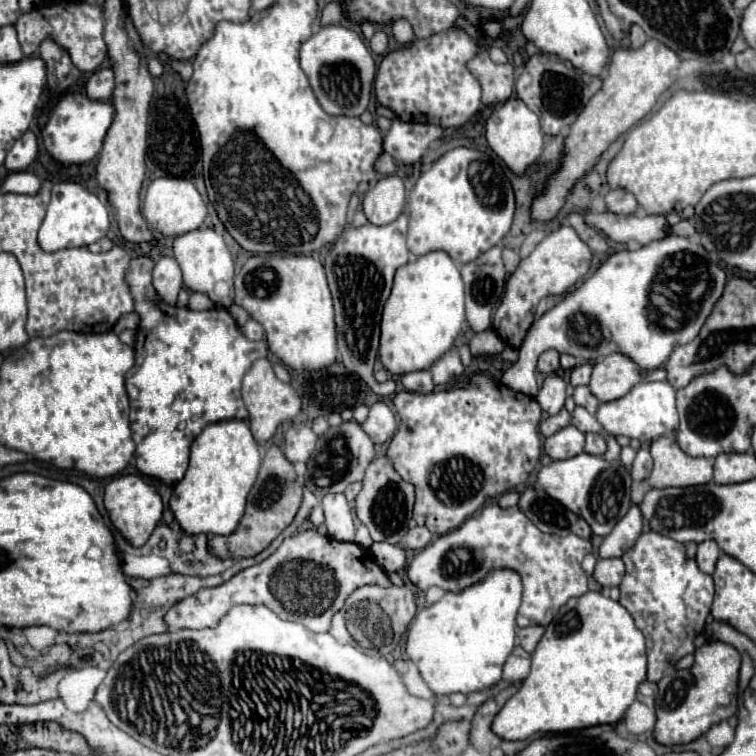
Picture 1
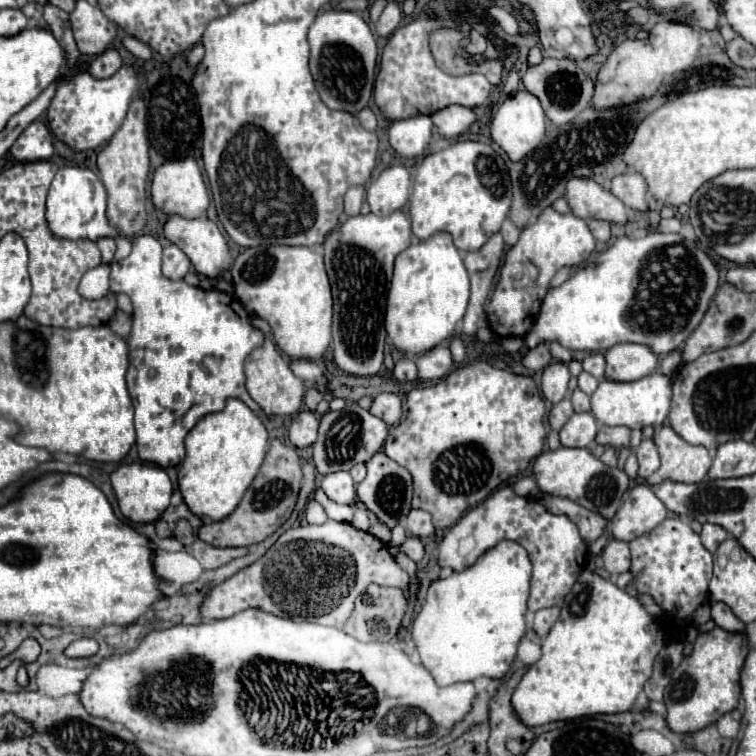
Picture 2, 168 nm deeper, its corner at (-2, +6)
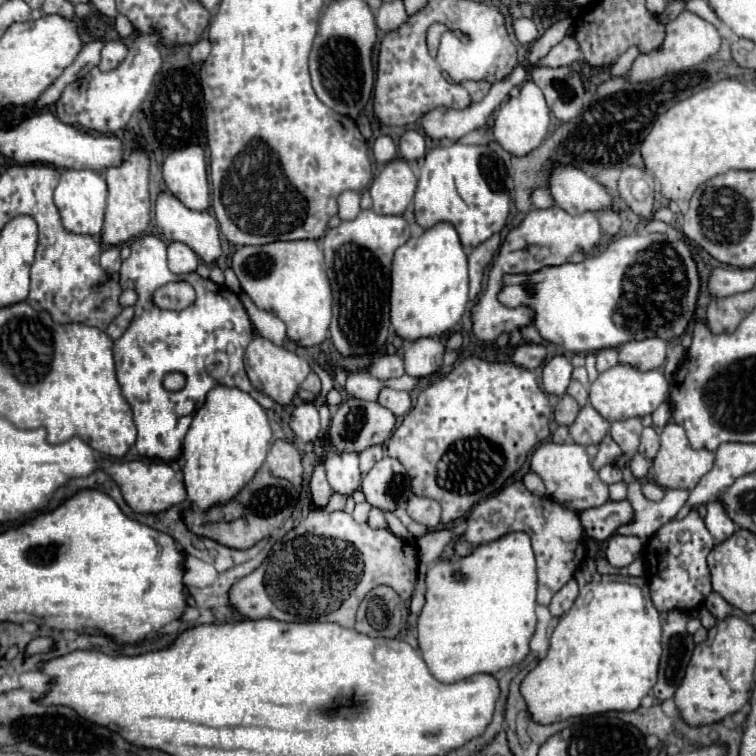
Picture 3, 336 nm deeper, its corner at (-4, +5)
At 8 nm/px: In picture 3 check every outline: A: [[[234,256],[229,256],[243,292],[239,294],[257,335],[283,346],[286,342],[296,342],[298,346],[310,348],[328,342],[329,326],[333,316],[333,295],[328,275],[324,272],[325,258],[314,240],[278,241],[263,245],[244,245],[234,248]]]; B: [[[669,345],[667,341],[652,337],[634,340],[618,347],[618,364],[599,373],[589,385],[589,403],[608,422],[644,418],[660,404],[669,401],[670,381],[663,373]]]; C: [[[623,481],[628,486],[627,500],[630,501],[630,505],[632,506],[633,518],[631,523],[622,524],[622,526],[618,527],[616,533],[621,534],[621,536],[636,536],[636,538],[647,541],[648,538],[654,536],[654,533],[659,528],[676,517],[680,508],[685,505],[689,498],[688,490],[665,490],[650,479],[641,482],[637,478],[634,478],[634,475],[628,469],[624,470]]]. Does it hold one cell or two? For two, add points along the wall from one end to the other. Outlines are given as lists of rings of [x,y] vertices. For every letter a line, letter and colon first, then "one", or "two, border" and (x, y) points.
A: two, border (243, 292), (258, 307), (270, 311), (284, 324), (287, 341)
B: two, border (618, 363), (630, 364), (642, 371), (661, 369)
C: two, border (642, 482), (641, 491), (652, 500), (659, 500), (666, 490)

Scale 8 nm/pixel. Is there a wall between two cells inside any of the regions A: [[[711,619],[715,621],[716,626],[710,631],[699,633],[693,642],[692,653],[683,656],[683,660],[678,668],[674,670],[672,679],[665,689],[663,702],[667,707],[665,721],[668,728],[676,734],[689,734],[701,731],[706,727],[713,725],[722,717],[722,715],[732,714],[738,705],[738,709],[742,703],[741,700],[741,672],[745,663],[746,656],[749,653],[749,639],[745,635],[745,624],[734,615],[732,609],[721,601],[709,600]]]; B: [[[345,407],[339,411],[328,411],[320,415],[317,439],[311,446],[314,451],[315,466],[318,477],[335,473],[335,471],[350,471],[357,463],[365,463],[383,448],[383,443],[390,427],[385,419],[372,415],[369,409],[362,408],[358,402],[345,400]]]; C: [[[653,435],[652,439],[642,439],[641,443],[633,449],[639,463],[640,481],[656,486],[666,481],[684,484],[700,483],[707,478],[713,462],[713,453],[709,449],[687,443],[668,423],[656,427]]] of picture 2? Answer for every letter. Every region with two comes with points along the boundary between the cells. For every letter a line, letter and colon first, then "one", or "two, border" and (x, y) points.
A: two, border (716, 626), (730, 631), (744, 633)
B: one
C: two, border (653, 438), (660, 464), (643, 481)

